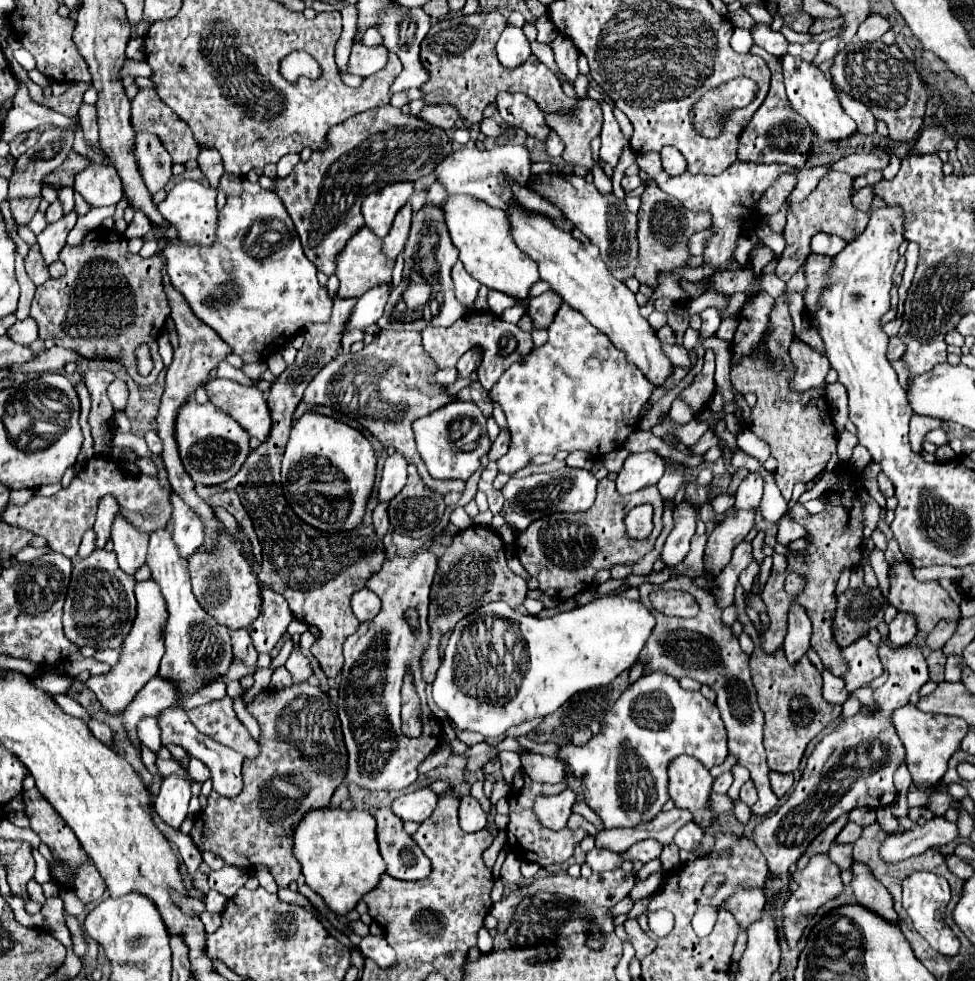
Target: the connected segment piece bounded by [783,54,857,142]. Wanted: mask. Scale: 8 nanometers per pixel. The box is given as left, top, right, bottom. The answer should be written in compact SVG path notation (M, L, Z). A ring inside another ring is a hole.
M787 54L783 56L783 76L785 76L785 88L787 88L791 108L809 122L817 138L837 142L837 140L847 140L857 132L855 122L841 108L833 82L817 66L813 66L811 62L805 62L803 58L795 58Z

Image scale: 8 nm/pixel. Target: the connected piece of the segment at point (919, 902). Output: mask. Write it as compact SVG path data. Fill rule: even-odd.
M919 872L919 874L911 874L905 878L903 882L903 908L907 910L909 918L913 920L915 930L931 944L931 948L935 948L937 952L945 954L945 956L955 956L959 952L959 940L957 936L951 932L951 928L944 921L937 922L935 920L935 910L939 907L949 904L951 898L951 890L949 884L935 876L935 874L927 874L927 872Z

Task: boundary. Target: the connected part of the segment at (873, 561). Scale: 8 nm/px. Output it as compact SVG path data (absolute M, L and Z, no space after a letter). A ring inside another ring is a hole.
M875 548L869 555L869 561L878 579L879 588L881 589L886 599L886 604L888 605L889 602L887 597L890 588L890 584L888 580L889 566L885 560L884 552Z

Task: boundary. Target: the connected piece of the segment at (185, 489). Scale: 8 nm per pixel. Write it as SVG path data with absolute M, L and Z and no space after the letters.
M163 264L163 270L161 270L161 278L163 278L163 286L167 290L167 298L169 298L169 304L171 304L171 318L175 322L175 328L177 328L177 334L179 334L179 348L175 350L173 354L173 362L171 366L167 368L167 382L165 382L165 392L161 396L161 404L159 404L159 414L155 418L157 422L157 434L163 442L163 464L167 468L167 478L171 482L171 488L175 494L179 494L183 498L183 502L201 518L203 526L205 526L205 542L201 546L203 552L211 552L217 544L219 544L219 532L223 528L221 520L215 516L213 508L201 500L195 492L195 482L189 478L189 474L183 470L183 464L179 462L179 452L177 452L177 446L175 446L175 436L173 436L173 430L175 430L175 410L179 410L179 406L189 398L189 392L195 392L201 384L201 380L205 380L209 376L209 372L227 356L231 354L231 348L219 338L219 334L215 334L215 330L211 330L207 324L203 324L191 310L191 306L187 304L187 300L183 298L181 292L177 292L171 282L169 282L169 276L167 276L167 268Z

